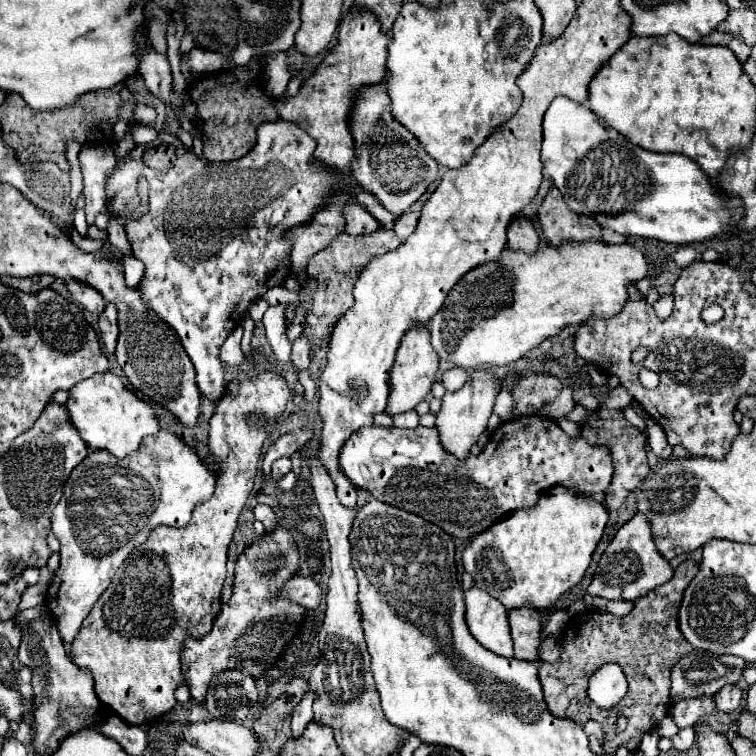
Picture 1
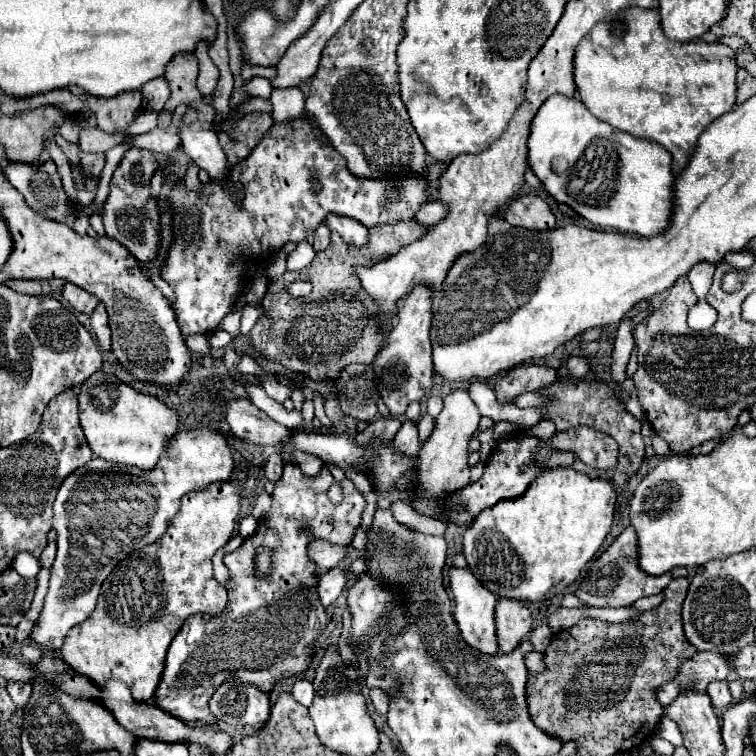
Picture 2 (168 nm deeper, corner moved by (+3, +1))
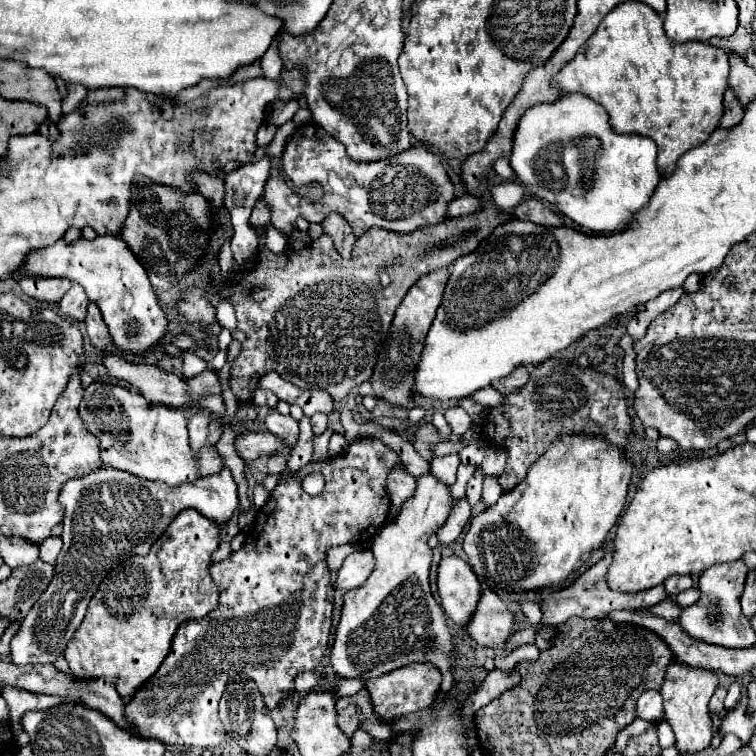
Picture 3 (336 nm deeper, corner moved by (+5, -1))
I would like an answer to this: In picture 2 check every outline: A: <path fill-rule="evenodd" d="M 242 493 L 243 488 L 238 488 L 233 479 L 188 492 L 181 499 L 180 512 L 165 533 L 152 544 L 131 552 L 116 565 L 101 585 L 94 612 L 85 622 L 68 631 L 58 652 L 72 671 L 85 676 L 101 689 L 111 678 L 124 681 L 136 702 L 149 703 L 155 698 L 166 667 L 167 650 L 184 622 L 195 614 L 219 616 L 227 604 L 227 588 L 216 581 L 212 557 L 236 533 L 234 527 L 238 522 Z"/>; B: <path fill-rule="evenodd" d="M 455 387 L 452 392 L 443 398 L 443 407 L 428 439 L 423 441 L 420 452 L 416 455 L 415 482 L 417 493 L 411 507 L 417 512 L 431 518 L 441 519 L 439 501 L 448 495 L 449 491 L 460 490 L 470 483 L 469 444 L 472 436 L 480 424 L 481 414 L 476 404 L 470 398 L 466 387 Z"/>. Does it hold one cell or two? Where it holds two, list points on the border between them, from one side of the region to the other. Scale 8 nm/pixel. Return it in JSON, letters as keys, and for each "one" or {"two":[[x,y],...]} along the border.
{"A":"one","B":"one"}

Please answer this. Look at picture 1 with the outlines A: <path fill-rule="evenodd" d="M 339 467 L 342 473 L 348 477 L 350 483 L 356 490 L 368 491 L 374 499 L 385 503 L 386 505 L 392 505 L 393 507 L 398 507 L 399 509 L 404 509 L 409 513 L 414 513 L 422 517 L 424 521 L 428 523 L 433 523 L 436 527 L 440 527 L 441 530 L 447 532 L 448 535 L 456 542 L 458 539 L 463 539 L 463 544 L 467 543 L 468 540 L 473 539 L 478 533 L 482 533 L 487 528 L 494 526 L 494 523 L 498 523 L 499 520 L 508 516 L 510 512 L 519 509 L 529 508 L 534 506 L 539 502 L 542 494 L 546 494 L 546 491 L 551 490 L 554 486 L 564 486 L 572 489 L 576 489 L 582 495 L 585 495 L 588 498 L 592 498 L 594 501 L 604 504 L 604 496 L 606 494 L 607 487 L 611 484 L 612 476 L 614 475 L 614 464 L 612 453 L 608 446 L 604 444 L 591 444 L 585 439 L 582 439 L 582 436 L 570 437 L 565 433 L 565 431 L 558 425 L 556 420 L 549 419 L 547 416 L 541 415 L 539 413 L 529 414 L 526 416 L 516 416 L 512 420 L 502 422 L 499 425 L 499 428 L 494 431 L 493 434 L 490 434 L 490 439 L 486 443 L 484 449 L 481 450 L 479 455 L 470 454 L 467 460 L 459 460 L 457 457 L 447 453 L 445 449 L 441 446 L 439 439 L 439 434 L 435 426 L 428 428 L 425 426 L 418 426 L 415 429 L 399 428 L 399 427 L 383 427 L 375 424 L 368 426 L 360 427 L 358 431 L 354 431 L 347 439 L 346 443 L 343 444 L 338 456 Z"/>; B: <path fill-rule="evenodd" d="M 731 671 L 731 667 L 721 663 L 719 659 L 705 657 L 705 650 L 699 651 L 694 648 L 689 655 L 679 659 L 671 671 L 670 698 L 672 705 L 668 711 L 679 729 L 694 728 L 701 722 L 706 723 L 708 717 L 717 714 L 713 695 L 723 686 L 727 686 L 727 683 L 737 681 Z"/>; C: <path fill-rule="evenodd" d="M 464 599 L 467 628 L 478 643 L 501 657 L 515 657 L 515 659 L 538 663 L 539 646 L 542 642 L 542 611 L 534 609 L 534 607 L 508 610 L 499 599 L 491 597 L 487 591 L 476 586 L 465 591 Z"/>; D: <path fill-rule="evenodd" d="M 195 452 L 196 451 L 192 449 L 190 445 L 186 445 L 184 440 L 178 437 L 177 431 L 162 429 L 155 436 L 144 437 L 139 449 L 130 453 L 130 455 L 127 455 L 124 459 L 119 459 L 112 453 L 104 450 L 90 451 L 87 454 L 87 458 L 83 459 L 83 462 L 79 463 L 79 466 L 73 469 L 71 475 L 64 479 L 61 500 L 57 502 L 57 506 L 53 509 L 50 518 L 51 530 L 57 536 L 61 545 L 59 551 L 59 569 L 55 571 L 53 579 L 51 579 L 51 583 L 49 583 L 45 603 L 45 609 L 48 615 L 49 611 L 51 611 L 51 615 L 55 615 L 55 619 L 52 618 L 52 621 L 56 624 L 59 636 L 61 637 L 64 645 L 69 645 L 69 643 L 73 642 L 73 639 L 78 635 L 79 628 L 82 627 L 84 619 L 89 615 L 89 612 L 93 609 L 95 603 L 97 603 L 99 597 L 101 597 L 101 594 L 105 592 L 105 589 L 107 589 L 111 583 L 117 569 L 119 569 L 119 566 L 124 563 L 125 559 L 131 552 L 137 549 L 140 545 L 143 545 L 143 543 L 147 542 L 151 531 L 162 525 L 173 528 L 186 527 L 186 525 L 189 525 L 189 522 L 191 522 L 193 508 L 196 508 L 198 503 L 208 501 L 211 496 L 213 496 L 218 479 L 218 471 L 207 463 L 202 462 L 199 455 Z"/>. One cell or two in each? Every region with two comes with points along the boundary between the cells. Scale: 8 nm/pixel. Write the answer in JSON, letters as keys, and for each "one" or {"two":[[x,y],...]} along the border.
{"A":"one","B":{"two":[[712,696],[684,698],[672,703]]},"C":{"two":[[508,610],[507,619],[514,656]]},"D":"one"}

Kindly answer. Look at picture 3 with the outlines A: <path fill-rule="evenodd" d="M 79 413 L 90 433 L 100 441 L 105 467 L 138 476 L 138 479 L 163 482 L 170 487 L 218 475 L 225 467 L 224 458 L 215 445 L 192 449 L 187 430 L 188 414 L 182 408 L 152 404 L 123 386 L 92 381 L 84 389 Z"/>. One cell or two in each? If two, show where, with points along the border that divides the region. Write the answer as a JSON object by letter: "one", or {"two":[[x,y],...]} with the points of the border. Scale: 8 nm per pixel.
{"A":"one"}

